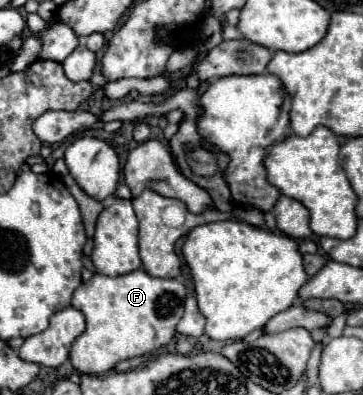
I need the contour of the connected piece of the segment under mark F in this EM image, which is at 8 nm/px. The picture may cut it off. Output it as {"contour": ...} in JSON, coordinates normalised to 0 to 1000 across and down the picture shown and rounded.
{"contour":[[[394,681],[328,701],[262,691],[201,742],[201,777],[212,777],[240,813],[234,843],[207,858],[190,894],[201,929],[234,949],[284,949],[333,914],[427,894],[466,873],[488,848],[510,757],[515,727],[493,706],[433,706]]]}

